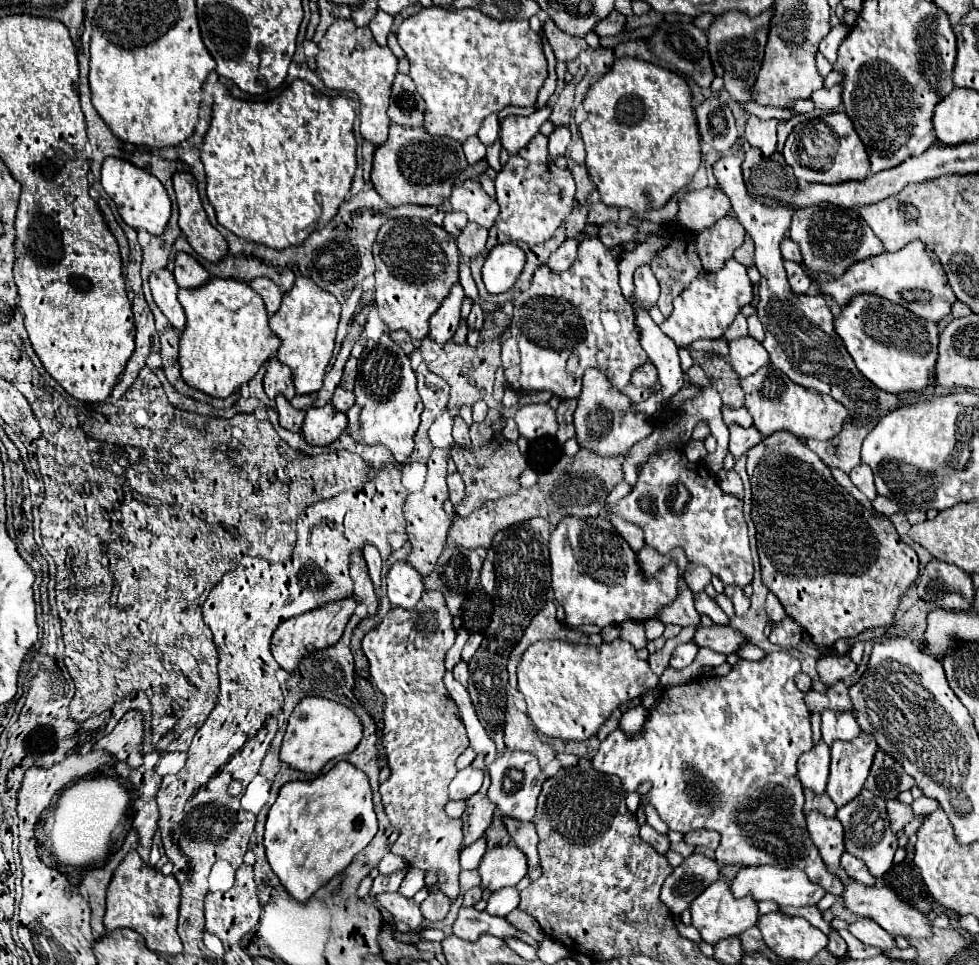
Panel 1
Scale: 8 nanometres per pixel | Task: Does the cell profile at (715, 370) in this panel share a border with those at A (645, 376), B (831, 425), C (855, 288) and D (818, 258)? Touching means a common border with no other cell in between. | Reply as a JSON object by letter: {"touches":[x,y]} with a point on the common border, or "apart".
{"A":"apart","B":{"touches":[742,390]},"C":"apart","D":"apart"}

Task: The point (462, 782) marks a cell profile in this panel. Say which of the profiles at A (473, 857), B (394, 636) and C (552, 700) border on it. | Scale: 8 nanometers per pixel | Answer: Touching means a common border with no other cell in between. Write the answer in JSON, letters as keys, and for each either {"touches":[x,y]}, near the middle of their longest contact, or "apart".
{"A":"apart","B":{"touches":[449,784]},"C":"apart"}

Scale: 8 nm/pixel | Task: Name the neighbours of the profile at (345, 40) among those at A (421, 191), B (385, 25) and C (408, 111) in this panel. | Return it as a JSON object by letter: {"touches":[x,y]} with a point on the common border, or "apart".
{"A":{"touches":[387,136]},"B":{"touches":[374,37]},"C":{"touches":[389,99]}}

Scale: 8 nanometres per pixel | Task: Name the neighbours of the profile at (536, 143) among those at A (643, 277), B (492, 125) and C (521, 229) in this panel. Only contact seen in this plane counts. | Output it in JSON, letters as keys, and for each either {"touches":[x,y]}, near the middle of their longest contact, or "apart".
{"A":"apart","B":"apart","C":{"touches":[531,162]}}

